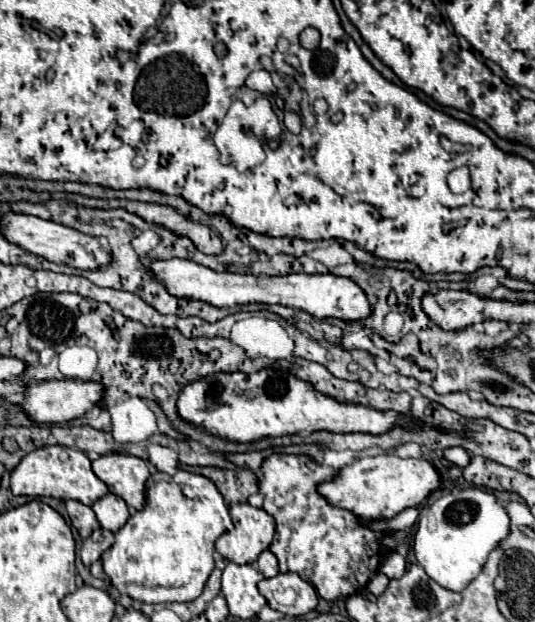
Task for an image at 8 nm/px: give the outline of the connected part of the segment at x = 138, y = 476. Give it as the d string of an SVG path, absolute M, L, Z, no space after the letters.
M121 453L103 455L93 461L93 473L129 507L137 511L145 507L145 481L151 473L143 459Z

